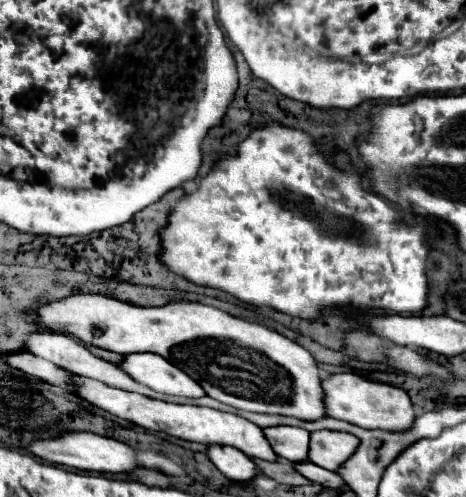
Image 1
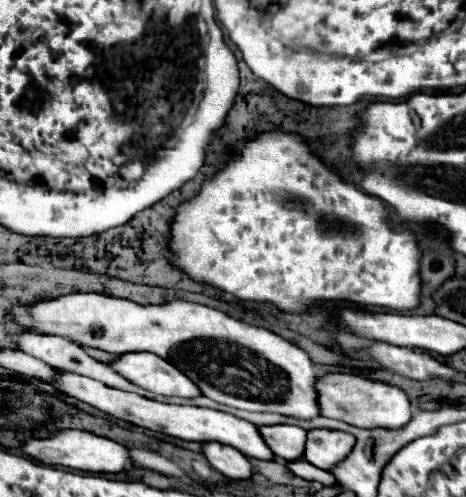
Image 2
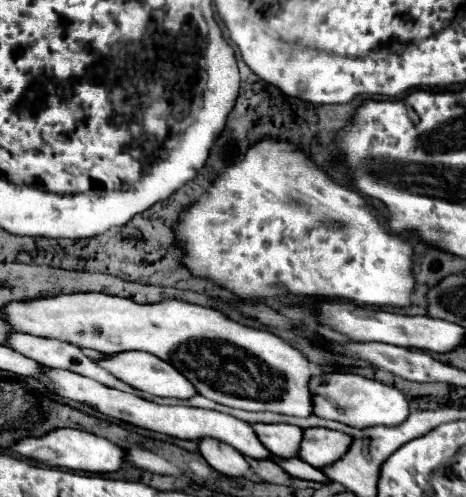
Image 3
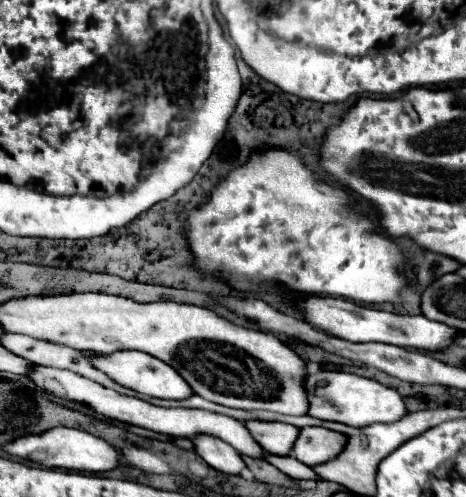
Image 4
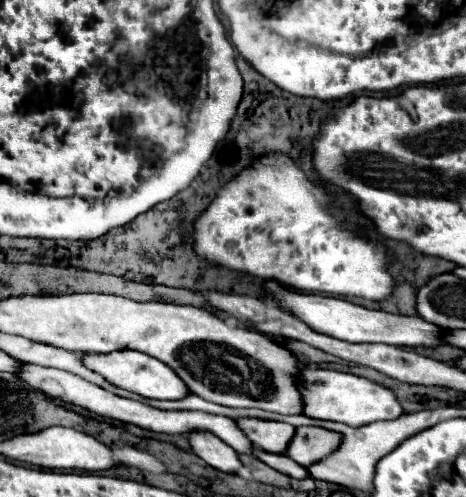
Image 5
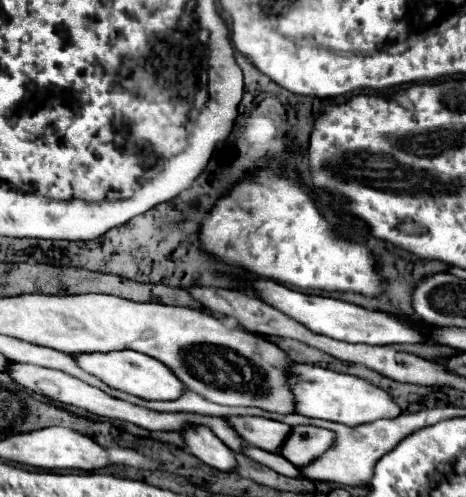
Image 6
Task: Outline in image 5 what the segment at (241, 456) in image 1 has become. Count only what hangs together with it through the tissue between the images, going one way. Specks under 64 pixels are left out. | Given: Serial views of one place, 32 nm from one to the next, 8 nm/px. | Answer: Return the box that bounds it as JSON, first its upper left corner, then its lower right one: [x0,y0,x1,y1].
[188,430,242,472]

